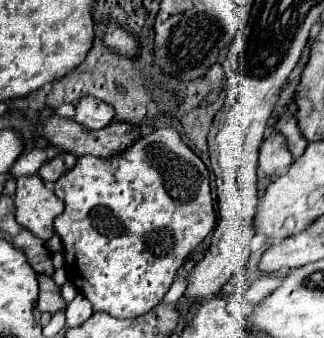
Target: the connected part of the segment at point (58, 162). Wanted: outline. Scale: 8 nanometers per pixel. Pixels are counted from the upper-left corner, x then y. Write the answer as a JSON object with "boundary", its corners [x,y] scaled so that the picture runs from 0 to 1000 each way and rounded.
{"boundary":[[[188,450],[188,456],[176,456],[176,462],[157,467],[157,473],[145,473],[145,479],[127,491],[120,521],[127,521],[139,538],[170,538],[170,533],[182,533],[182,521],[188,521],[194,509],[207,509],[207,497],[219,497],[219,491],[231,485],[231,473],[238,473],[231,456]]]}

